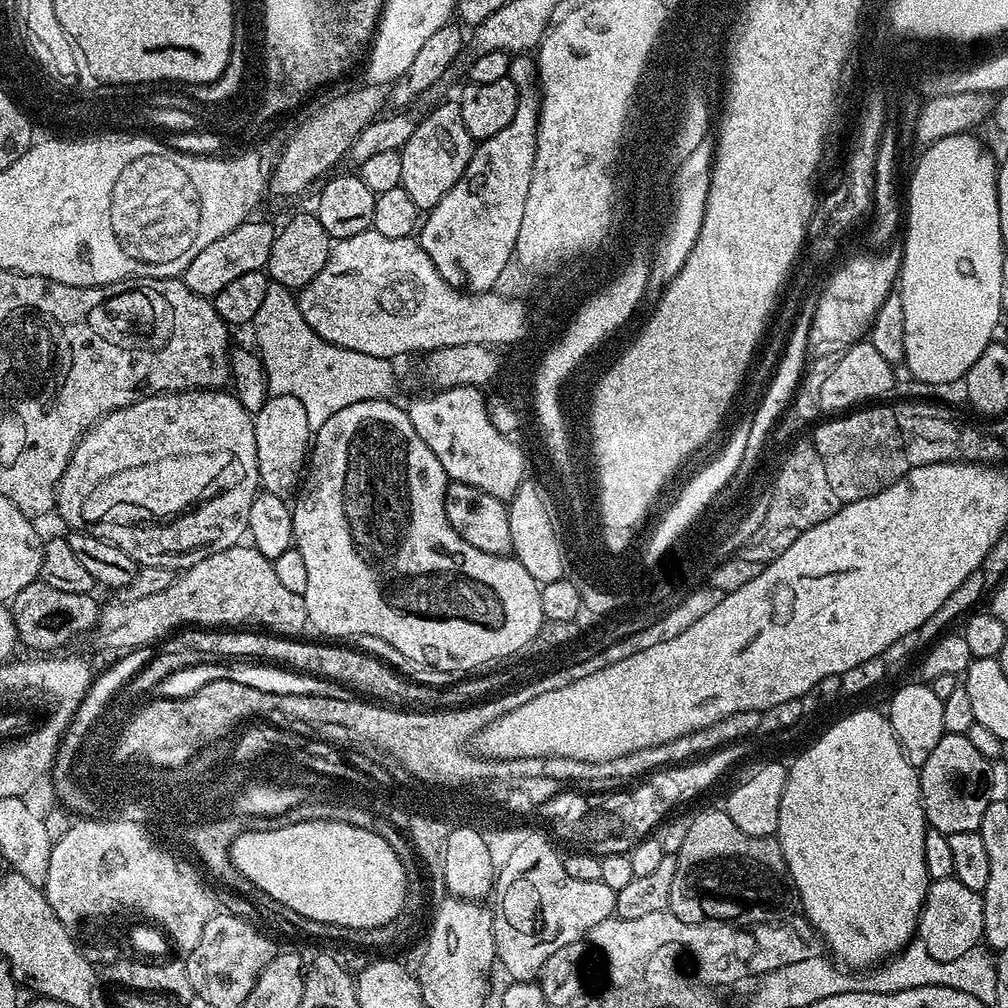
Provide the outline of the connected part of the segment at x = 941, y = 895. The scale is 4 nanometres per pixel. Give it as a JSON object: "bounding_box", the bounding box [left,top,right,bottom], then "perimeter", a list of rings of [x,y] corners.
{"bounding_box":[918,876,984,962],"perimeter":[[[955,876],[931,881],[928,892],[924,895],[924,904],[920,907],[918,938],[926,946],[930,958],[938,958],[938,962],[954,962],[954,958],[962,958],[962,954],[977,947],[984,939],[983,895],[970,890],[970,886],[962,886],[962,882],[958,882]]]}

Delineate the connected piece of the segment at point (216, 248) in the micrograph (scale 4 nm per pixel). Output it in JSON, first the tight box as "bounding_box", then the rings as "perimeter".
{"bounding_box":[182,218,277,298],"perimeter":[[[249,218],[234,230],[230,230],[230,234],[222,234],[218,242],[210,242],[210,246],[206,246],[190,261],[182,279],[191,292],[214,298],[222,290],[226,290],[230,282],[238,282],[242,274],[264,272],[267,269],[270,246],[274,246],[277,229],[256,219]]]}

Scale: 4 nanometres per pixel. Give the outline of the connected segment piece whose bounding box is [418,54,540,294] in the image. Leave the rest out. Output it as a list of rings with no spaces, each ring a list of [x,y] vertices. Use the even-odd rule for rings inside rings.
[[[528,54],[517,55],[512,61],[508,74],[512,77],[516,87],[520,89],[518,110],[514,110],[514,118],[511,120],[510,126],[506,126],[506,130],[494,134],[494,138],[486,138],[475,145],[462,178],[458,178],[458,182],[454,182],[454,186],[448,191],[446,198],[442,198],[442,202],[438,202],[438,206],[427,209],[418,228],[418,239],[422,250],[426,250],[430,262],[434,262],[438,274],[442,274],[442,278],[451,288],[458,288],[473,294],[493,291],[499,285],[496,283],[499,282],[500,275],[509,271],[510,265],[504,261],[504,162],[508,162],[512,140],[520,140],[520,142],[514,142],[520,148],[522,148],[522,144],[530,144],[530,142],[522,142],[522,140],[530,140],[528,136],[516,136],[516,134],[536,132],[540,121],[540,98],[534,87],[538,77],[533,57]]]

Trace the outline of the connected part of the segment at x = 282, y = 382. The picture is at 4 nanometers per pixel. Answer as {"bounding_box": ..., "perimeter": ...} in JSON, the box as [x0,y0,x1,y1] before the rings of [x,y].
{"bounding_box":[250,282,396,430],"perimeter":[[[269,282],[266,286],[266,294],[258,314],[254,314],[250,331],[256,335],[255,347],[264,364],[265,378],[268,380],[268,390],[271,395],[293,395],[302,402],[306,410],[306,422],[312,430],[322,426],[326,418],[338,414],[338,410],[346,410],[346,406],[354,406],[354,402],[366,402],[367,400],[386,400],[393,394],[396,388],[396,372],[392,360],[386,358],[374,358],[374,354],[358,354],[358,350],[346,350],[342,346],[334,346],[326,342],[310,326],[306,326],[306,318],[302,318],[302,312],[297,297],[289,288],[281,284]]]}

